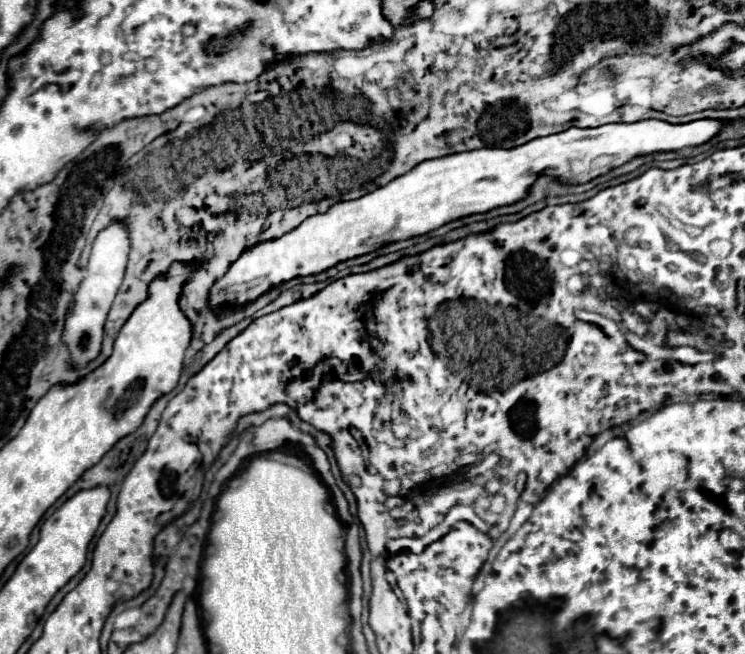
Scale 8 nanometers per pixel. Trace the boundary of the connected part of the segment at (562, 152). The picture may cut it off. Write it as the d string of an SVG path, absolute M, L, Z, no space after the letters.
M645 119L599 127L569 127L567 131L537 137L513 149L483 147L423 161L409 173L393 179L385 187L377 187L377 191L361 199L335 203L329 211L311 215L283 237L247 247L209 289L209 307L213 307L213 311L221 311L221 307L241 307L289 279L317 275L383 245L435 231L449 221L513 205L527 197L529 187L541 175L555 177L567 185L583 185L641 155L703 145L721 131L723 123L725 121L719 119L697 119L671 125L659 119Z

